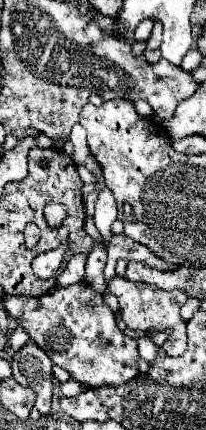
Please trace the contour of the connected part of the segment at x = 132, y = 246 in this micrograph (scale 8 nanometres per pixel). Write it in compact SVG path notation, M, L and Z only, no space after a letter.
M112 234L110 236L110 242L108 242L108 262L106 262L106 268L104 268L104 278L106 282L110 282L116 272L116 262L118 260L126 260L126 262L142 262L146 266L152 266L152 268L158 268L158 270L176 270L174 264L168 264L168 262L162 262L158 256L150 254L150 250L138 242L134 242L132 238L124 236L124 234Z

